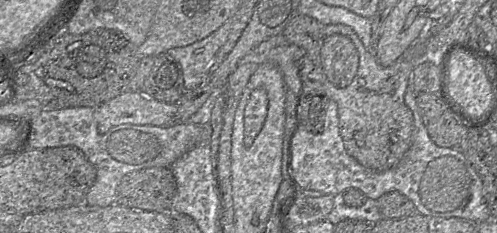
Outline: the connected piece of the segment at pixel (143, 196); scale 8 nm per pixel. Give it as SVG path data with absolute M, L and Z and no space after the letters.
M150 167L126 174L116 189L116 202L123 206L170 213L176 194L171 167Z

